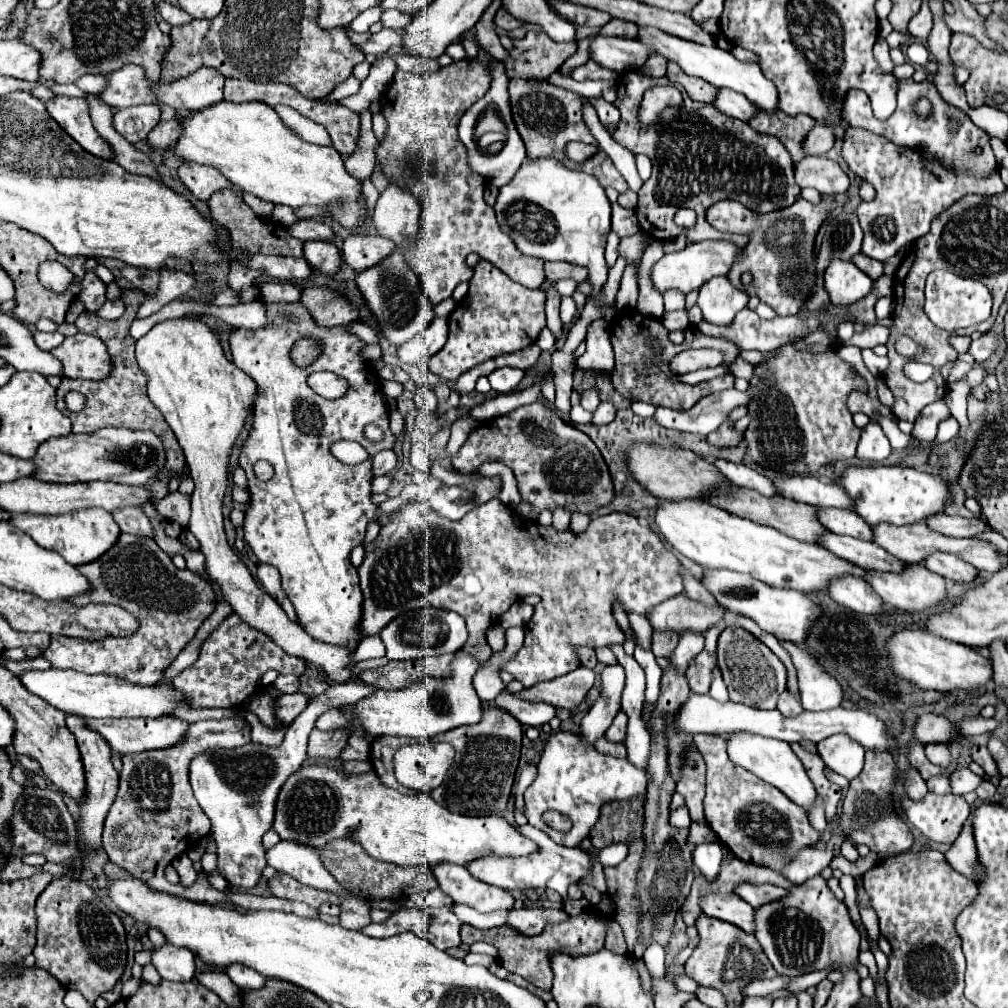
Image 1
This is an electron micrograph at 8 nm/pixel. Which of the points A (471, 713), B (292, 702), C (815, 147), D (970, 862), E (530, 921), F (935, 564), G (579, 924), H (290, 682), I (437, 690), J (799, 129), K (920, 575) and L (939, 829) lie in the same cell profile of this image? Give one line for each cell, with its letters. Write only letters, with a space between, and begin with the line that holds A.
A I
B
C
D
E
F
G
H
J
K
L

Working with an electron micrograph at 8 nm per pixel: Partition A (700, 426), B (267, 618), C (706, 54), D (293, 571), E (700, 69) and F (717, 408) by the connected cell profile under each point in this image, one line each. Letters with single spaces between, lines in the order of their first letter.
A F
B
C E
D

